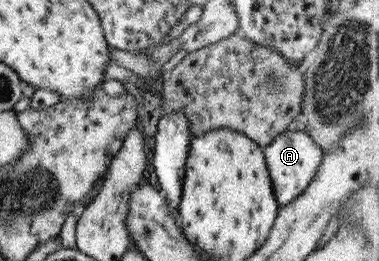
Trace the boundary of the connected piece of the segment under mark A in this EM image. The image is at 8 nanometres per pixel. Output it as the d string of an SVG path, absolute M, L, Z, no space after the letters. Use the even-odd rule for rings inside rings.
M294 129L277 135L262 150L266 169L270 176L269 186L279 206L289 204L305 190L316 173L323 153L306 132L299 132Z

